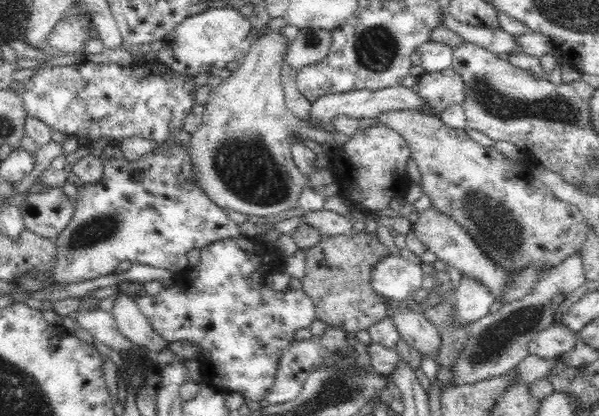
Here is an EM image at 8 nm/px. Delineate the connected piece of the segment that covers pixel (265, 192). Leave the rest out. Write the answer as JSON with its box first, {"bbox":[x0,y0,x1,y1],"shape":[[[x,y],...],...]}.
{"bbox":[189,33,338,216],"shape":[[[268,33],[252,44],[250,52],[240,61],[240,66],[232,72],[226,81],[212,88],[212,96],[205,105],[205,114],[200,126],[191,133],[189,148],[190,178],[203,193],[220,208],[244,213],[248,216],[280,216],[286,210],[298,207],[298,198],[308,184],[305,176],[296,168],[291,155],[289,134],[300,133],[308,139],[316,140],[328,136],[328,144],[336,148],[338,143],[334,134],[321,127],[310,128],[300,118],[286,108],[282,82],[280,81],[280,65],[282,54],[288,46],[278,33]]]}

